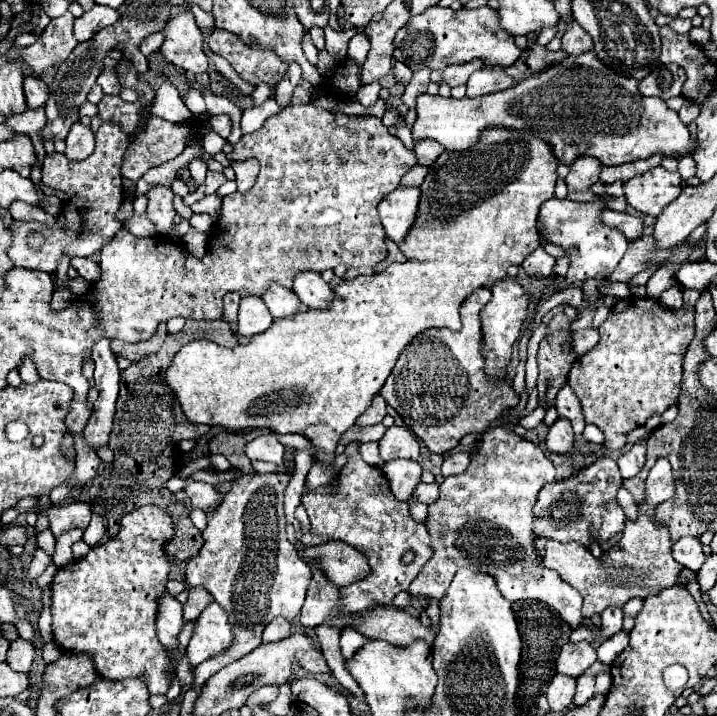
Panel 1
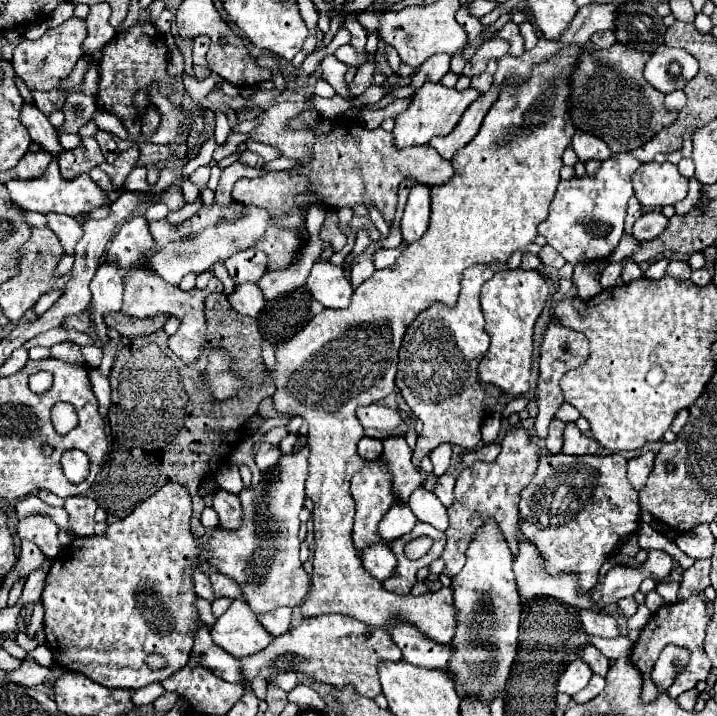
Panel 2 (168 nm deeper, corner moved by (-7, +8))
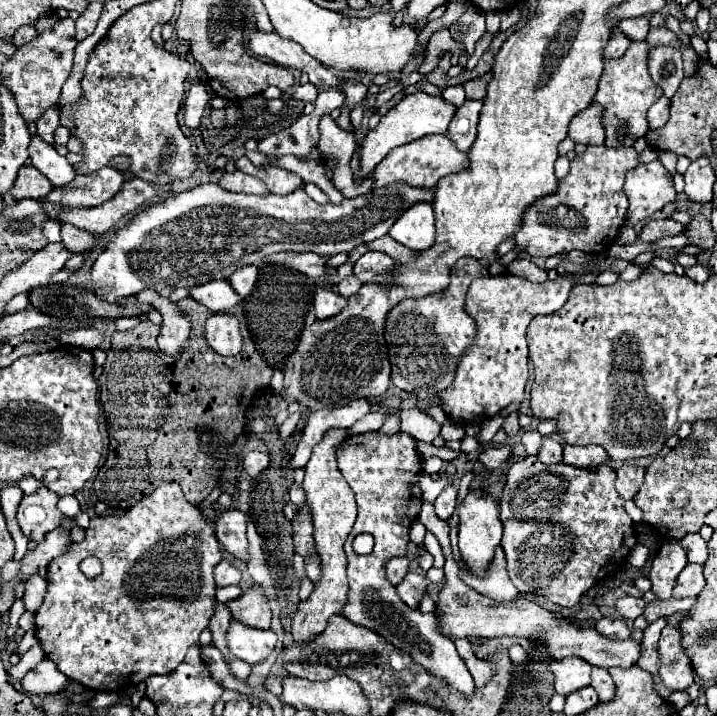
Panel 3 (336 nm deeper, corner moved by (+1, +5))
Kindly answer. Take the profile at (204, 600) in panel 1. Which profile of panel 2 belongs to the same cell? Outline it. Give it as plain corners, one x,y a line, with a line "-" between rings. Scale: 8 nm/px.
218,572
210,576
212,582
212,590
216,594
216,598
240,598
240,588
236,588
236,584
232,584
232,580
226,580
226,576
220,576

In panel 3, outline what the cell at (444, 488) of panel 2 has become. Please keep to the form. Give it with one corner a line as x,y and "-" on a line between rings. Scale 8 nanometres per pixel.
448,485
436,499
434,503
434,509
436,509
436,515
444,521
448,521
456,509
456,489
452,485

